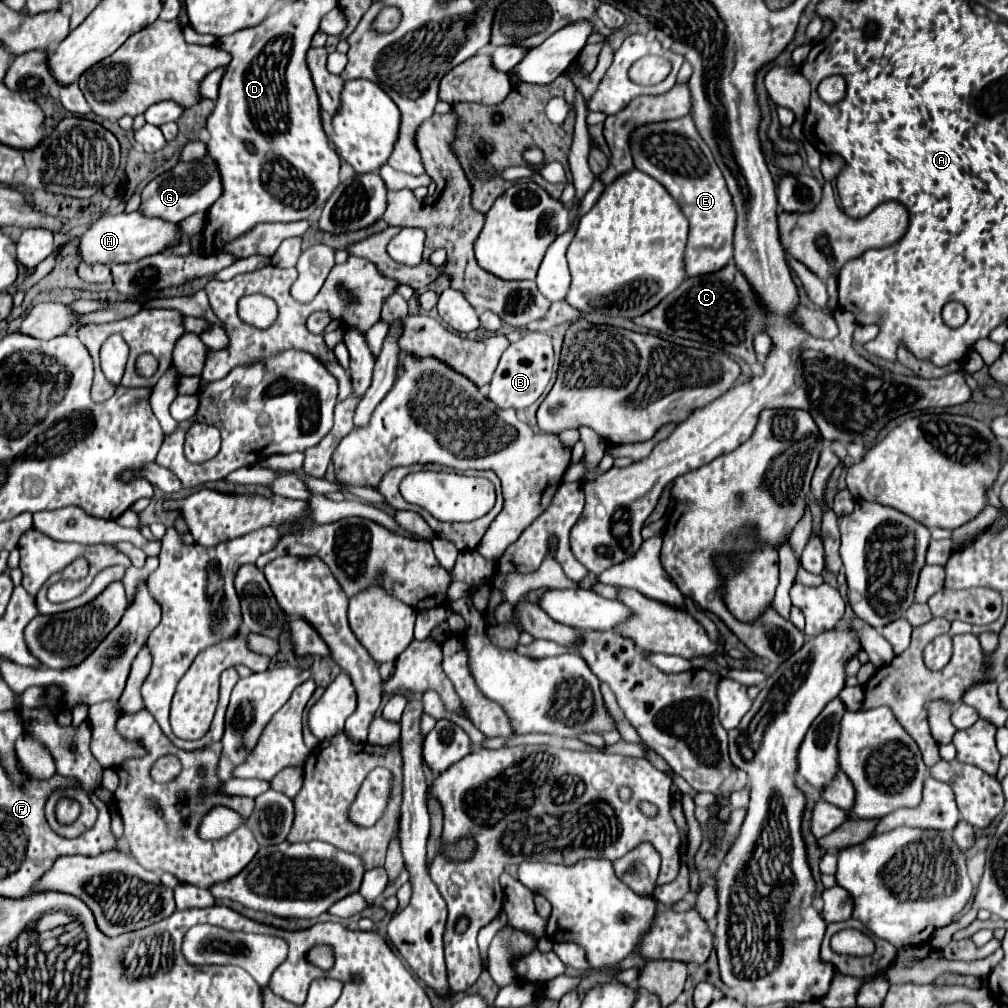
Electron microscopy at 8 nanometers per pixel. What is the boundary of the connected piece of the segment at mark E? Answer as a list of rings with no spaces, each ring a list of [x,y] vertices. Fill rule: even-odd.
[[[682,117],[676,121],[662,121],[638,127],[632,133],[630,149],[634,167],[662,183],[690,221],[690,237],[684,257],[688,277],[712,273],[730,263],[736,207],[732,203],[732,195],[726,189],[724,177],[714,163],[712,153],[696,135],[692,119]]]

